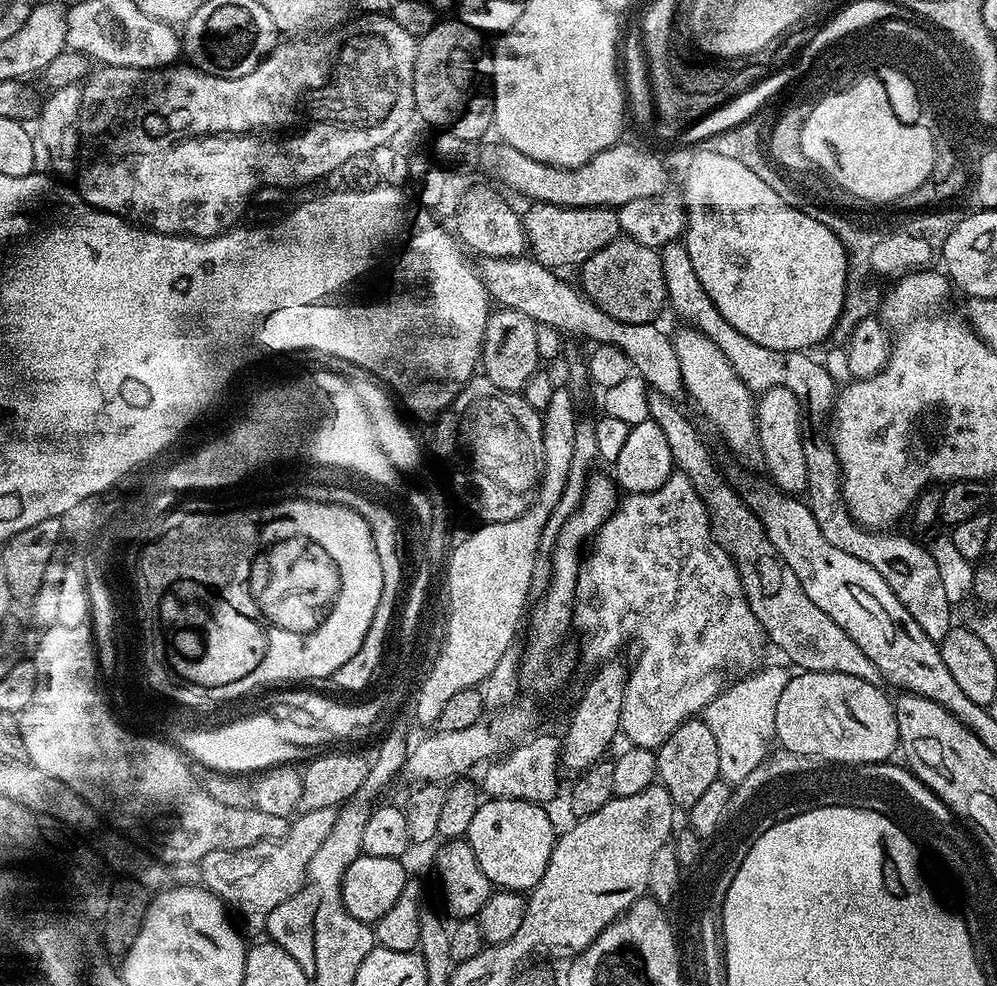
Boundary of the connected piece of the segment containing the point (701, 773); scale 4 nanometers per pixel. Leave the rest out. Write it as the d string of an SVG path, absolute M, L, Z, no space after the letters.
M693 718L685 720L684 723L666 738L666 742L655 749L656 775L659 783L664 785L664 789L670 794L672 803L680 810L691 810L694 802L706 794L706 786L714 786L714 782L720 779L720 767L718 766L718 745L714 743L714 734L710 734L710 726L706 726L703 719Z

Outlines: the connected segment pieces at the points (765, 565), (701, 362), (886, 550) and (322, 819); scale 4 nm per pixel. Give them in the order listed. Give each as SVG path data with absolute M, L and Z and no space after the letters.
M772 542L756 544L737 564L743 590L754 616L758 618L767 641L782 650L801 671L844 673L862 678L871 685L882 686L884 679L878 666L866 657L854 640L824 610L819 609L802 589L794 570L778 554Z
M681 327L680 333L672 336L672 345L682 366L684 392L700 407L706 419L728 439L728 448L740 456L756 456L760 451L760 439L756 429L756 401L751 388L742 382L726 354L696 328Z
M809 431L804 437L804 449L808 471L806 503L812 509L814 522L818 522L818 530L822 530L822 538L838 546L838 550L843 550L845 554L854 554L854 558L870 562L870 566L874 566L874 570L886 578L890 590L900 599L902 606L910 610L910 618L914 618L914 622L926 630L931 640L940 641L954 626L954 605L946 598L942 574L939 573L933 553L927 547L924 549L918 541L908 536L899 536L899 531L864 528L850 514L844 504L842 473L832 448L831 435L824 433L823 436L820 432Z
M335 808L300 812L289 823L288 833L282 838L254 842L254 846L246 846L242 850L214 850L206 854L198 865L200 876L204 879L201 880L203 887L223 900L238 920L240 915L239 923L245 933L263 933L272 911L282 906L282 902L289 900L306 883L310 858L314 858L314 850L326 842L326 834L334 830L336 814Z

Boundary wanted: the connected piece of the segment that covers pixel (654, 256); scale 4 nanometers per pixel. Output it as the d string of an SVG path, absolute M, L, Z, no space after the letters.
M617 238L594 253L579 272L578 284L584 295L610 314L610 318L618 318L618 322L651 324L657 319L656 315L666 308L668 291L660 253L650 246L642 246L642 242Z

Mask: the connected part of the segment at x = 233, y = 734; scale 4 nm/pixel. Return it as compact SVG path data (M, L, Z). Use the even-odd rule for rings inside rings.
M271 714L248 716L245 720L233 719L224 727L224 732L200 732L200 736L188 736L188 753L193 761L205 764L212 772L229 774L259 773L266 768L275 768L289 763L294 748L288 743L288 736L272 724Z

